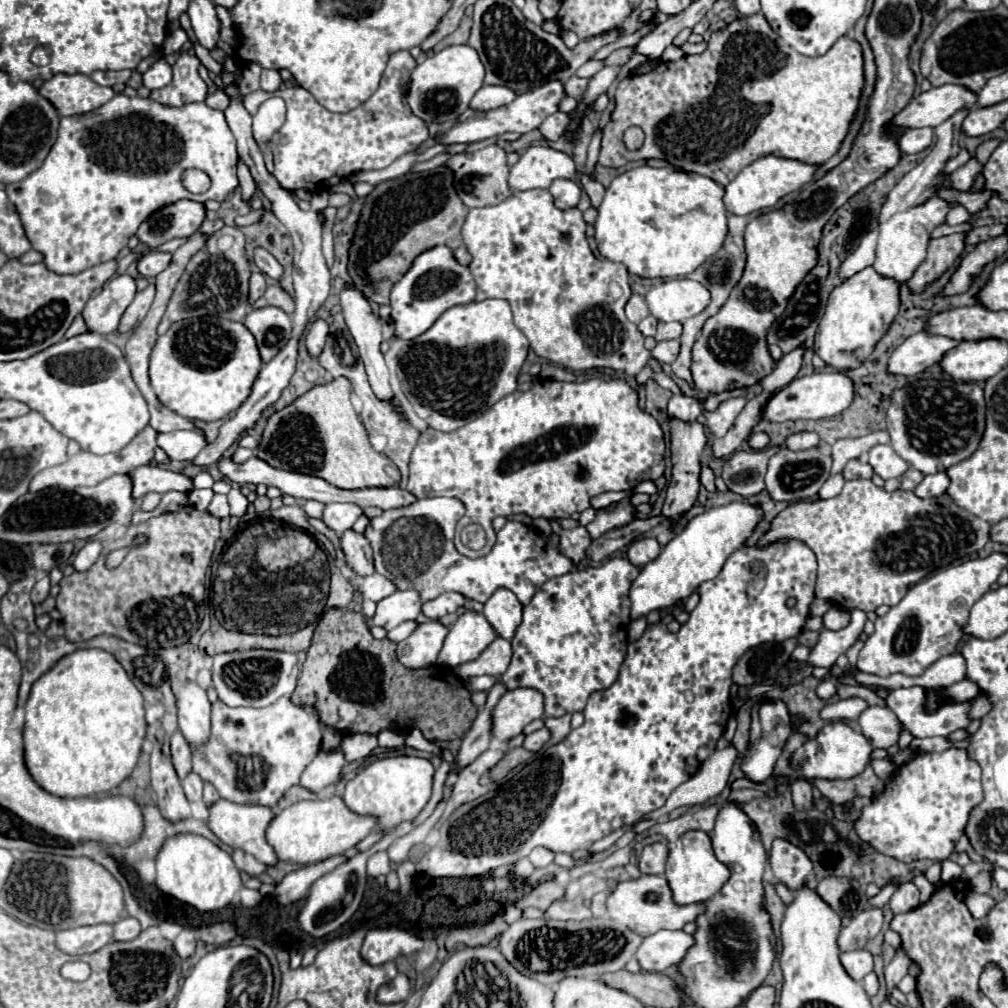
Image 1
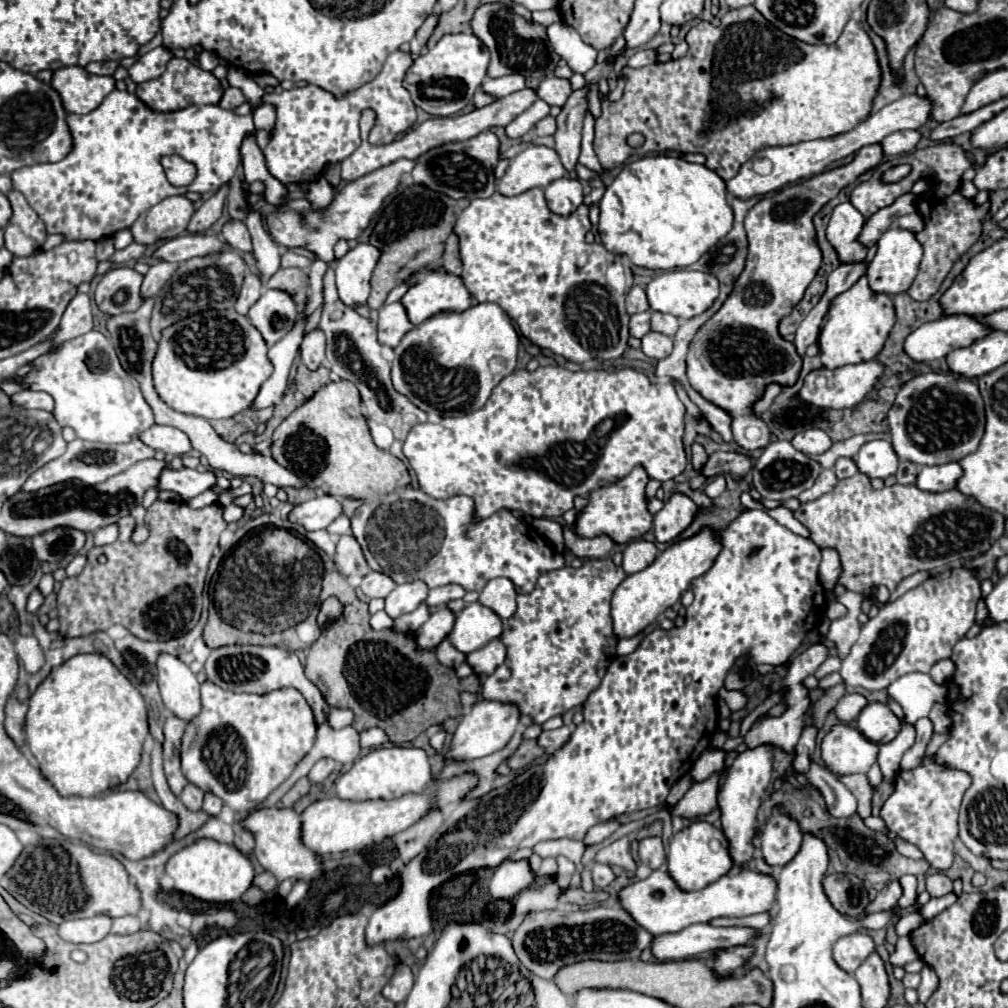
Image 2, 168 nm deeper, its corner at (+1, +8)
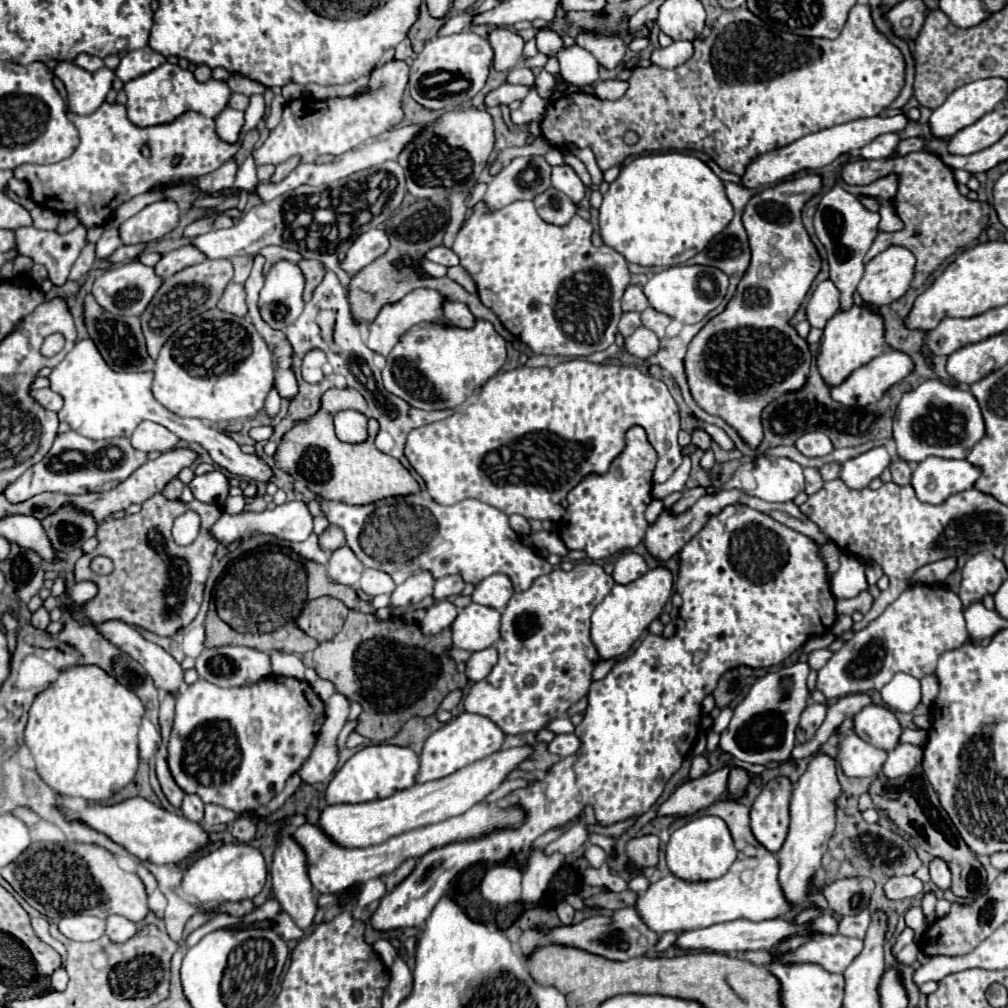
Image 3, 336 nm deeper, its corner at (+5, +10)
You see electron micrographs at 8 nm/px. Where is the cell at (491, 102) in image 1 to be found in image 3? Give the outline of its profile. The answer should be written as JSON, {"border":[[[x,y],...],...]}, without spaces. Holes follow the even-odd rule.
{"border":[[[518,66],[518,68],[510,70],[510,74],[508,74],[508,82],[510,82],[510,84],[532,86],[532,84],[534,84],[534,74],[532,74],[532,70],[530,70],[530,68]]]}

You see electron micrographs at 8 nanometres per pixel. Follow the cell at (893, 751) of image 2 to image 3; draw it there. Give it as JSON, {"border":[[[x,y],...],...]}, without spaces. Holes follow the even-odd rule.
{"border":[[[904,728],[900,742],[910,742],[910,744],[920,746],[920,744],[924,744],[926,734],[928,734],[928,730],[924,730],[924,728]]]}

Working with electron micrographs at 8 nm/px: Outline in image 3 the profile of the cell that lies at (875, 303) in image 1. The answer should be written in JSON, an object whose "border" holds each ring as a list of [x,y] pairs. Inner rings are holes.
{"border":[[[852,306],[846,312],[838,312],[832,316],[824,328],[820,340],[820,354],[816,358],[820,376],[824,378],[826,386],[842,384],[856,368],[868,364],[872,358],[884,352],[884,322],[880,316],[870,314],[864,308]]]}

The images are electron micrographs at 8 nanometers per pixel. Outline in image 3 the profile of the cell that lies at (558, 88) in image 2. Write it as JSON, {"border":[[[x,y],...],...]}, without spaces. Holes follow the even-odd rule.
{"border":[[[502,84],[500,88],[496,88],[494,92],[490,92],[486,96],[486,106],[500,106],[500,104],[510,104],[514,100],[522,100],[528,94],[526,86],[514,86],[514,84]]]}

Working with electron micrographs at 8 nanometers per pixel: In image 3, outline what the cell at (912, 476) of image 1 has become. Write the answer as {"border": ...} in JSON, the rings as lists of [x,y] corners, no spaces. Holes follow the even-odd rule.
{"border":[[[894,460],[890,464],[890,472],[892,472],[892,482],[898,486],[908,486],[910,478],[912,478],[912,466],[904,460]]]}

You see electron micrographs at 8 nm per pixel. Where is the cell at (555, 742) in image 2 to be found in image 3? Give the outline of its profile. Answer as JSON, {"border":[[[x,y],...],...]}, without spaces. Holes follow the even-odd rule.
{"border":[[[558,734],[558,736],[548,744],[550,752],[558,754],[560,758],[566,758],[566,756],[576,754],[576,752],[580,750],[580,746],[582,746],[582,742],[578,740],[576,734]]]}

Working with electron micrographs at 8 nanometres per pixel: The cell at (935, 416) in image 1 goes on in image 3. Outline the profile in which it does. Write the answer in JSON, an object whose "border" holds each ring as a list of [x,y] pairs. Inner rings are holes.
{"border":[[[926,380],[916,390],[906,392],[896,410],[894,440],[898,456],[906,462],[922,462],[928,456],[966,458],[984,434],[984,420],[976,398],[968,390],[948,386],[940,380]]]}

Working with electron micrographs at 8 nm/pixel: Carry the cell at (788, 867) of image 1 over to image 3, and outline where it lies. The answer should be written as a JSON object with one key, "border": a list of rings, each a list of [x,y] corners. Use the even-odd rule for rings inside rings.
{"border":[[[786,776],[770,780],[750,808],[750,826],[756,840],[770,852],[778,852],[788,834],[788,804],[792,782]]]}

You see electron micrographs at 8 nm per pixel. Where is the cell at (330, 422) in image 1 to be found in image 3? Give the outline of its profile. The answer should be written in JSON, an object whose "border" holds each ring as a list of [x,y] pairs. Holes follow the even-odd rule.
{"border":[[[332,388],[322,396],[322,406],[316,416],[308,422],[296,424],[280,442],[276,450],[276,468],[284,470],[294,478],[296,486],[304,486],[310,492],[338,500],[344,504],[370,504],[382,498],[416,494],[420,490],[414,476],[392,456],[386,456],[374,446],[374,438],[378,434],[378,422],[368,418],[368,440],[364,444],[342,444],[334,434],[334,416],[340,410],[358,410],[368,412],[366,400],[354,388]]]}

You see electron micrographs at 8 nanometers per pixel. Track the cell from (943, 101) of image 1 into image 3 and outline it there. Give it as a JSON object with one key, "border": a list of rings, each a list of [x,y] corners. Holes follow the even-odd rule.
{"border":[[[898,114],[892,118],[882,118],[882,116],[874,116],[874,118],[864,118],[864,120],[854,120],[842,126],[834,126],[834,128],[826,128],[814,134],[808,134],[784,148],[776,148],[768,154],[762,154],[760,158],[756,158],[746,174],[742,176],[742,184],[746,188],[758,188],[758,186],[770,186],[776,184],[788,176],[794,176],[800,170],[816,170],[822,166],[828,166],[830,162],[834,162],[840,154],[848,154],[852,150],[860,150],[862,146],[866,146],[868,142],[872,142],[876,136],[884,134],[884,132],[898,132],[906,126],[906,116]]]}

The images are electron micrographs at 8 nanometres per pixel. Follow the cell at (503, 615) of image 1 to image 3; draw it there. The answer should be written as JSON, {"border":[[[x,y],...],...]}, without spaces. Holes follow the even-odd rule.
{"border":[[[492,574],[476,586],[472,600],[482,606],[504,610],[506,602],[510,600],[512,594],[514,594],[514,590],[512,590],[510,578],[506,574]]]}

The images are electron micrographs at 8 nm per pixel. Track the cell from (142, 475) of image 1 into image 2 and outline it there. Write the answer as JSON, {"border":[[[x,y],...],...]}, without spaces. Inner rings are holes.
{"border":[[[170,464],[160,472],[158,478],[158,490],[170,490],[176,492],[182,500],[192,500],[194,496],[198,496],[200,492],[208,490],[210,486],[214,486],[216,476],[208,470],[208,472],[198,472],[198,470],[190,470],[190,468],[182,468],[182,470],[174,470]]]}

